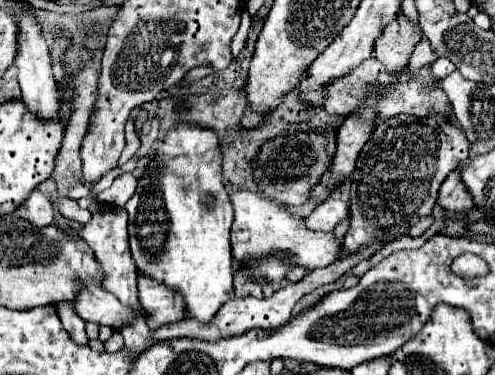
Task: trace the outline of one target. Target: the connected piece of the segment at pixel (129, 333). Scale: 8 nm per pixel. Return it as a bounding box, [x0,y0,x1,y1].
[115,316,153,354]

